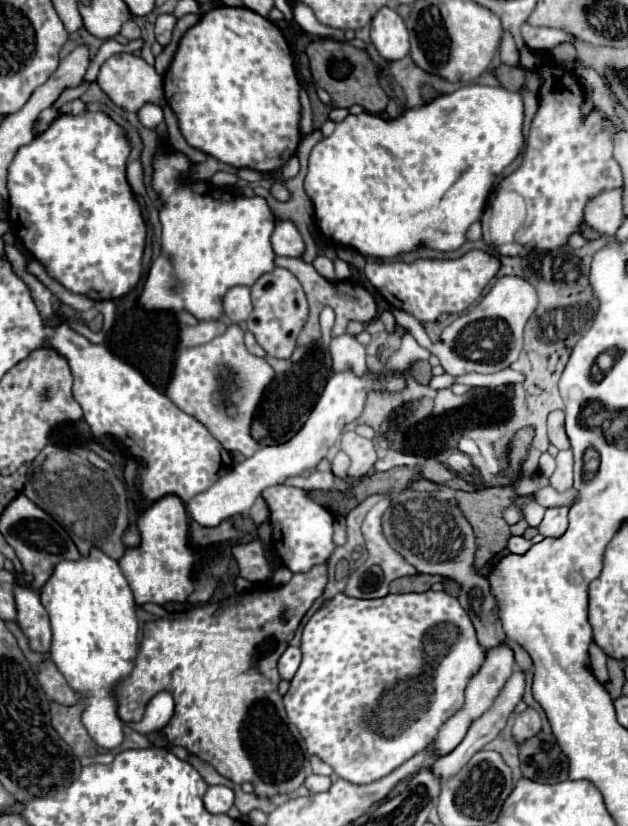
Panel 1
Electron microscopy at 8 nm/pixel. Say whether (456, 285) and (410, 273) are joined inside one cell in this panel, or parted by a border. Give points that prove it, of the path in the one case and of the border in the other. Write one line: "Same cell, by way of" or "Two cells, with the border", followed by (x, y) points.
Same cell, by way of (420, 265)

